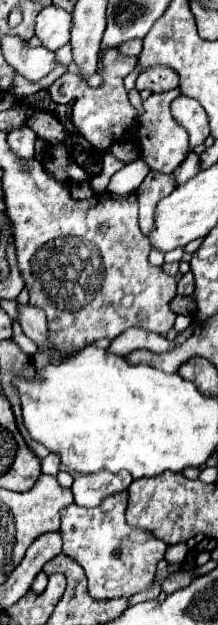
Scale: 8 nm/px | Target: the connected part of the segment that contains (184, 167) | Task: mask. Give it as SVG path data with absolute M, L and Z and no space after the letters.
M189 153L189 157L173 171L173 175L175 175L175 181L181 185L181 183L185 183L187 179L191 179L193 175L197 175L199 173L199 155L195 155L195 153Z

